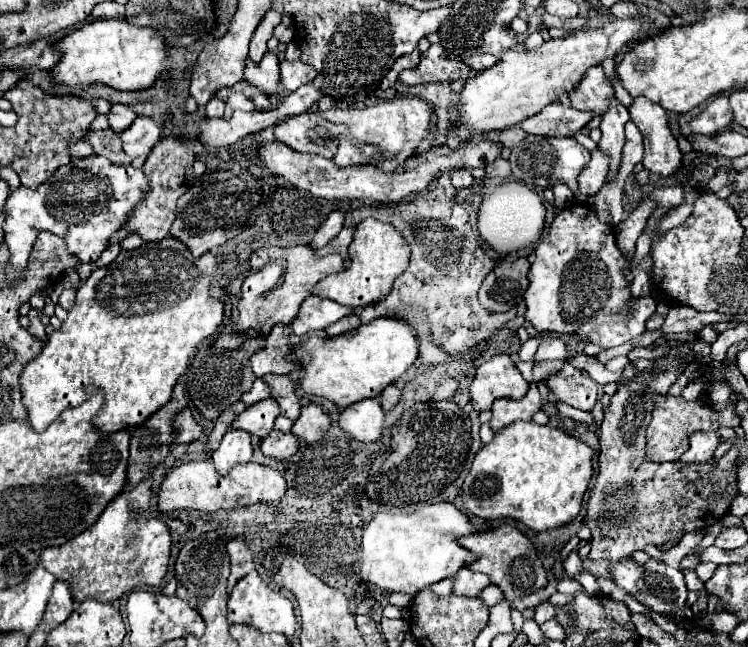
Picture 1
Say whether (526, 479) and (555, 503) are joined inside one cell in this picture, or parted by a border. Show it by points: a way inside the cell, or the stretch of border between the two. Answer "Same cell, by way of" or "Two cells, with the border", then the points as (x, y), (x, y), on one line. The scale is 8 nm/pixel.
Same cell, by way of (540, 487)

